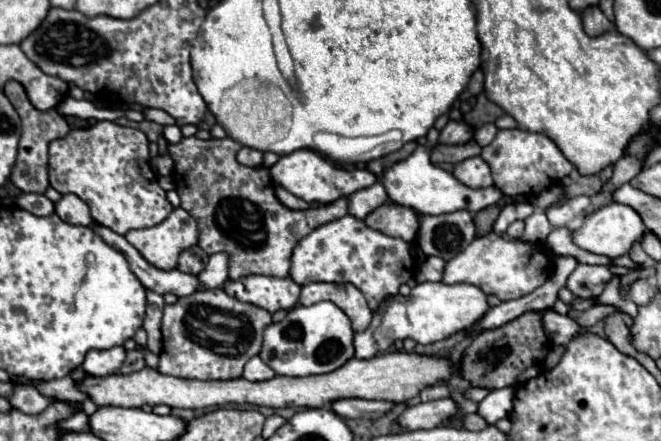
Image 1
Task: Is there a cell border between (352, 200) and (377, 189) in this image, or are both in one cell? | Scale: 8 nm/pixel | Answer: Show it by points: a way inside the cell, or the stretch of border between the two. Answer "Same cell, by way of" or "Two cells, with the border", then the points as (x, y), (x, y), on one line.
Same cell, by way of (364, 196)

